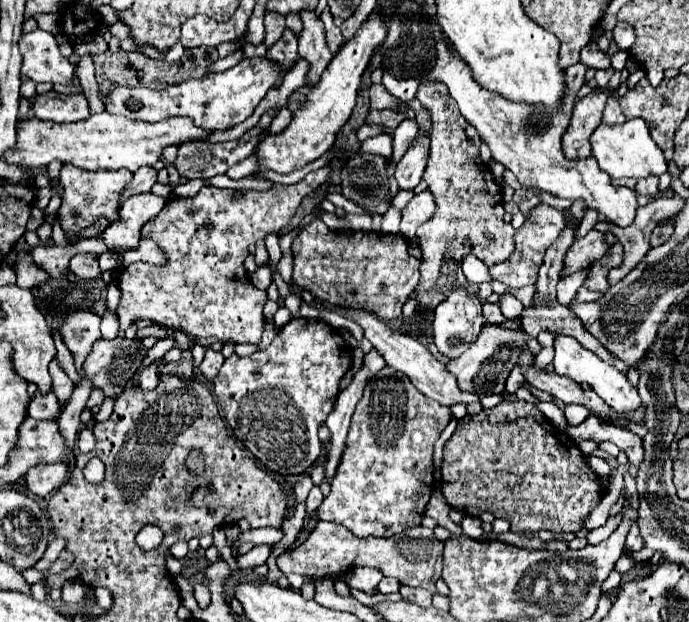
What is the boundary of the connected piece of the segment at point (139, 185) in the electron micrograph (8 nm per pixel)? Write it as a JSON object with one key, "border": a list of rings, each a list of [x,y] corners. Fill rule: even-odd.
{"border":[[[145,166],[145,168],[139,168],[135,174],[133,174],[133,182],[127,184],[127,190],[123,190],[123,198],[119,198],[119,208],[121,204],[133,196],[133,194],[141,194],[141,192],[149,192],[151,186],[157,182],[157,170],[151,168],[151,166]]]}

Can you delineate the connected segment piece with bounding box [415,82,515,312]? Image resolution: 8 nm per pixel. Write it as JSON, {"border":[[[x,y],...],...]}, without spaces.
{"border":[[[421,82],[417,90],[417,100],[421,106],[427,106],[427,112],[431,114],[431,130],[429,130],[429,160],[427,160],[427,170],[423,172],[423,180],[427,182],[427,190],[431,190],[435,198],[435,214],[423,226],[417,230],[417,240],[421,248],[421,280],[419,286],[415,288],[415,302],[419,306],[427,306],[427,312],[433,312],[443,298],[455,290],[455,286],[469,286],[471,294],[479,292],[479,284],[467,282],[461,270],[461,262],[467,254],[477,256],[485,266],[495,266],[499,262],[505,262],[515,248],[513,240],[513,226],[503,222],[503,194],[501,188],[497,186],[489,166],[481,164],[479,160],[479,144],[481,138],[477,136],[475,128],[465,122],[465,118],[459,114],[459,108],[455,106],[455,100],[449,96],[447,86],[441,82]]]}

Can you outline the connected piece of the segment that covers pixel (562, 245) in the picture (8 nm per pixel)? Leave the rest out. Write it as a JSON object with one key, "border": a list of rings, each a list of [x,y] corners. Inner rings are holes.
{"border":[[[565,226],[563,234],[559,234],[559,238],[547,248],[545,262],[543,262],[543,266],[541,266],[541,270],[539,270],[539,278],[537,278],[537,282],[535,282],[535,288],[537,288],[537,290],[535,290],[535,296],[533,296],[533,304],[531,304],[529,308],[523,308],[521,314],[519,314],[521,326],[523,326],[523,330],[525,330],[529,336],[533,336],[533,338],[535,338],[541,330],[549,330],[549,332],[553,332],[553,334],[561,332],[561,334],[573,336],[583,348],[595,352],[601,360],[613,364],[613,366],[619,368],[621,372],[627,372],[627,370],[629,370],[627,364],[621,362],[619,358],[613,358],[613,356],[597,342],[597,338],[593,338],[593,336],[583,328],[583,324],[577,322],[575,314],[571,314],[569,308],[561,306],[561,304],[555,300],[555,286],[557,286],[557,282],[559,282],[559,270],[563,268],[563,258],[565,258],[565,254],[567,254],[567,250],[569,250],[571,244],[573,244],[573,226]]]}

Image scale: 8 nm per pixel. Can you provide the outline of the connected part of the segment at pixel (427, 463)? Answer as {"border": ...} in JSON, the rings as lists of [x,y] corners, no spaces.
{"border":[[[389,366],[379,370],[379,374],[375,374],[371,382],[367,382],[363,398],[359,400],[351,418],[347,448],[333,478],[331,492],[319,506],[319,520],[341,524],[359,538],[389,538],[413,526],[419,526],[423,520],[423,510],[433,492],[433,446],[449,420],[451,410],[423,398],[423,394],[415,390],[405,374],[393,372]]]}

